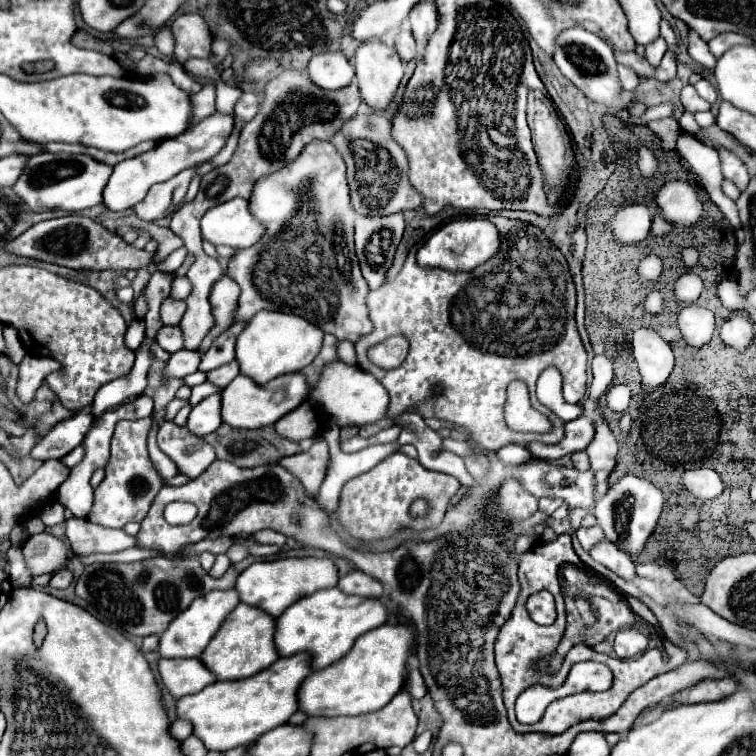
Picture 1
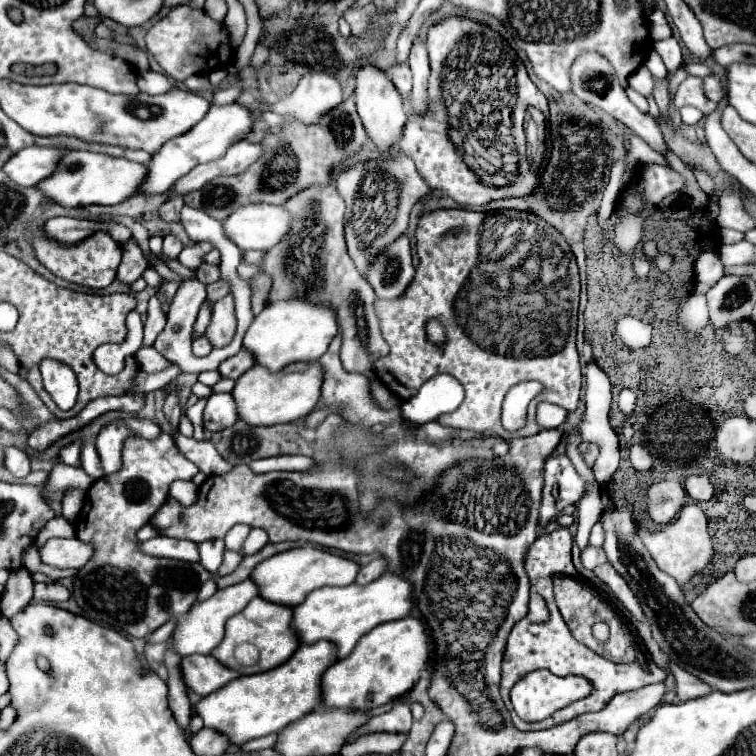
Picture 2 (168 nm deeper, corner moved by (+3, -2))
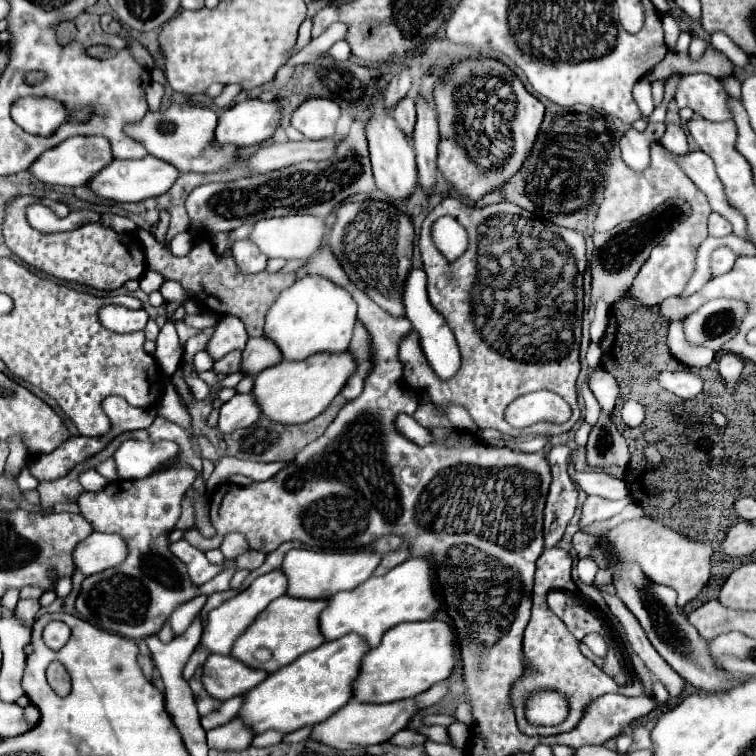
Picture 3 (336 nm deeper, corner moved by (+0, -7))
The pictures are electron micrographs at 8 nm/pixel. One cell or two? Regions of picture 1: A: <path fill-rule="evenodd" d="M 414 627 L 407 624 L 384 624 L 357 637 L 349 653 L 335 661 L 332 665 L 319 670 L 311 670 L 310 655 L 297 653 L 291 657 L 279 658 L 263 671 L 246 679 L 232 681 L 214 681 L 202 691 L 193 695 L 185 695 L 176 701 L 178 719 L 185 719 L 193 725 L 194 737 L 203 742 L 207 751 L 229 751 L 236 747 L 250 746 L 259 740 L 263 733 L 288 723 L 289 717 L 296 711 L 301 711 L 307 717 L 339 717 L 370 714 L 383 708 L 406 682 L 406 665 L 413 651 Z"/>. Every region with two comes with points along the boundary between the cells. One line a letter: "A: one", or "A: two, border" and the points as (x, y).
A: two, border (312, 671), (300, 683), (296, 691), (298, 709)

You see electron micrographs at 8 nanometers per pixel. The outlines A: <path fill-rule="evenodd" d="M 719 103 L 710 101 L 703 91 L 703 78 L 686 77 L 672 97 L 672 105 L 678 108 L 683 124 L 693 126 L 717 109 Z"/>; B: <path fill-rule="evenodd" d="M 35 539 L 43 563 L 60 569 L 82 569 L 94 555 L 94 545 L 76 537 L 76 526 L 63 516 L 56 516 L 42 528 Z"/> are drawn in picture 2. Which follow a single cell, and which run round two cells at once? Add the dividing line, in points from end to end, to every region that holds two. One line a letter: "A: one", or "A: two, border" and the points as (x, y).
A: two, border (678, 109), (684, 105), (691, 105), (705, 115)
B: two, border (75, 537), (52, 537), (43, 545), (40, 552)

